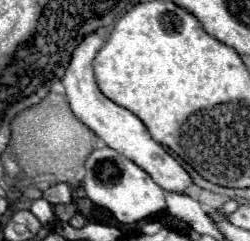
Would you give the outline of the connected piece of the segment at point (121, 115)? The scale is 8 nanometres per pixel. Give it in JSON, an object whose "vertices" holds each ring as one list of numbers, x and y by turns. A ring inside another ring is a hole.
{"vertices":[[91,32,79,42,79,46,71,54,71,62,69,62,61,82,65,86,65,96,69,100,73,114,79,120,83,120,83,124,87,124,109,148,115,148,119,154,127,156,131,162,139,164,139,168,143,168,163,190,185,192,185,188,191,186,193,182,191,182,189,174,181,168,181,164,171,154,167,154,159,142,155,142,151,138,149,130,143,126,143,122,133,112,117,106,97,88,97,82,93,76,93,60,103,44,105,44,105,40,97,32]]}

